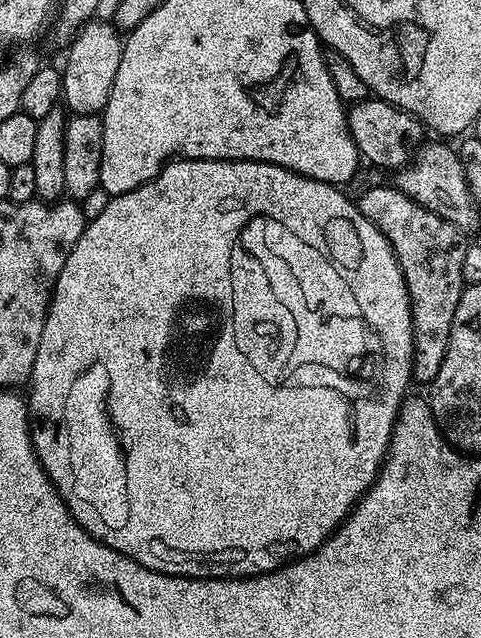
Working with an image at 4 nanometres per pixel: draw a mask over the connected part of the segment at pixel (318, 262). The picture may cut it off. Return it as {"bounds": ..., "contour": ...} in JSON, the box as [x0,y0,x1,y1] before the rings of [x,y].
{"bounds":[27,159,401,578],"contour":[[[174,159],[168,162],[156,177],[143,183],[135,191],[109,197],[106,202],[98,211],[97,218],[94,221],[92,218],[86,224],[83,235],[75,243],[71,255],[67,255],[67,263],[63,263],[63,271],[59,271],[59,279],[53,284],[53,295],[49,298],[49,313],[45,317],[43,335],[39,339],[33,368],[29,370],[27,378],[27,404],[31,418],[33,449],[41,459],[45,474],[53,481],[53,486],[65,501],[70,515],[96,541],[102,541],[107,547],[127,555],[132,561],[138,561],[143,567],[154,569],[157,573],[191,578],[257,577],[260,573],[274,573],[282,565],[305,557],[308,553],[316,553],[318,547],[344,523],[361,496],[372,487],[373,480],[381,472],[381,463],[389,452],[389,440],[393,433],[387,433],[387,427],[383,425],[383,413],[379,409],[369,409],[367,405],[361,405],[361,401],[373,401],[373,405],[377,405],[377,401],[385,401],[385,377],[389,377],[389,361],[393,361],[393,357],[389,357],[389,349],[385,349],[385,337],[381,337],[381,329],[377,329],[377,325],[373,325],[365,317],[361,301],[357,301],[357,289],[353,285],[397,285],[401,268],[395,259],[393,248],[375,227],[375,223],[368,221],[338,186],[304,177],[281,165],[272,165],[266,161]]]}

